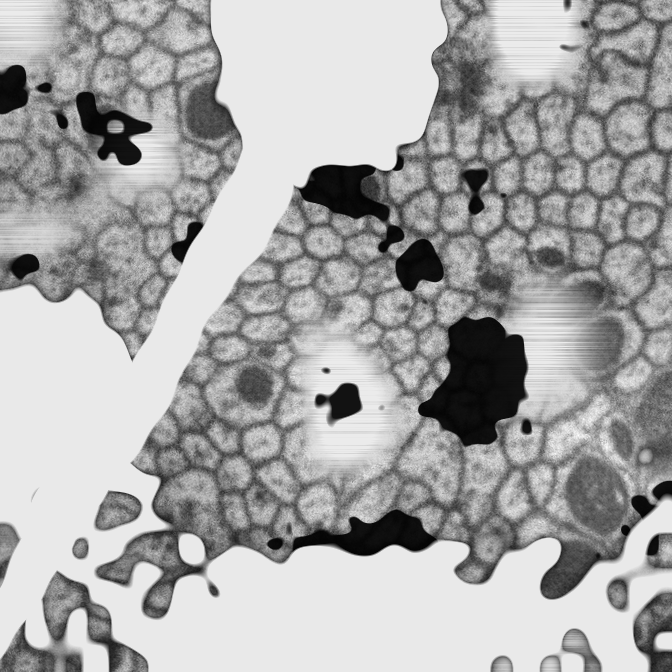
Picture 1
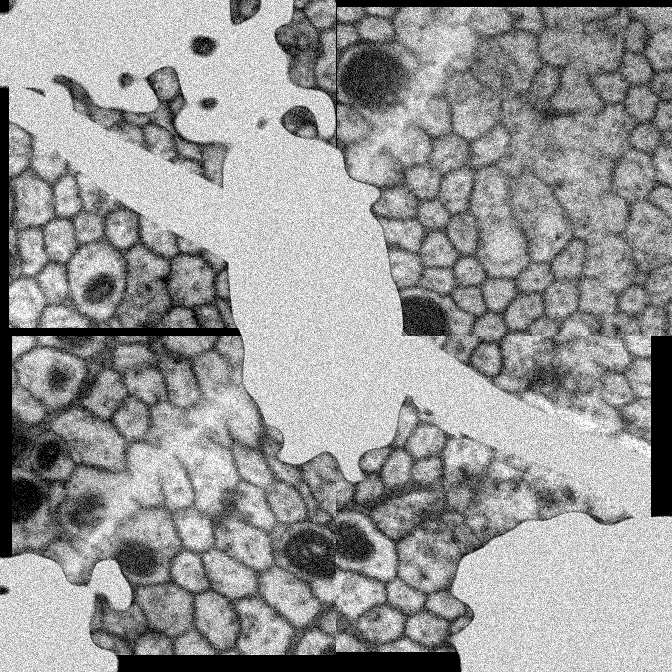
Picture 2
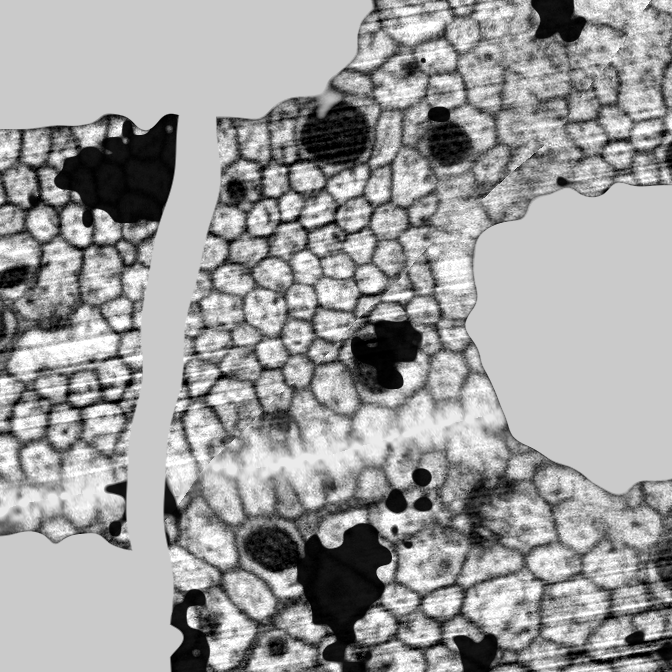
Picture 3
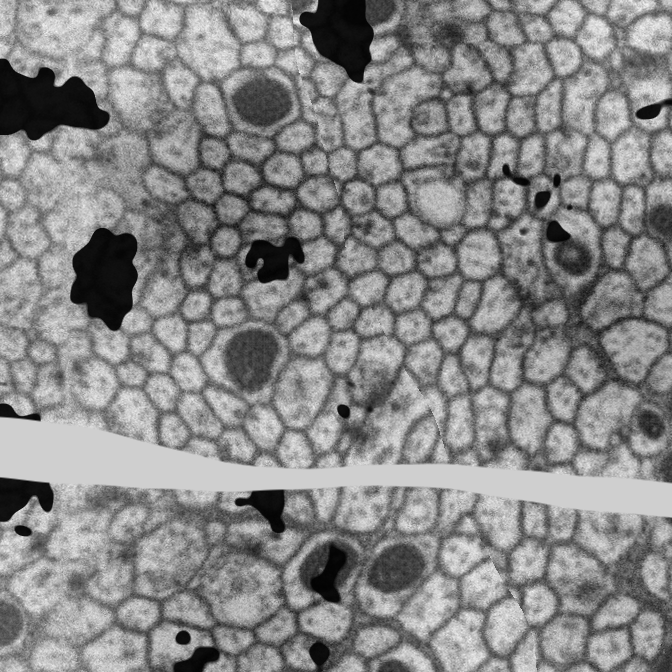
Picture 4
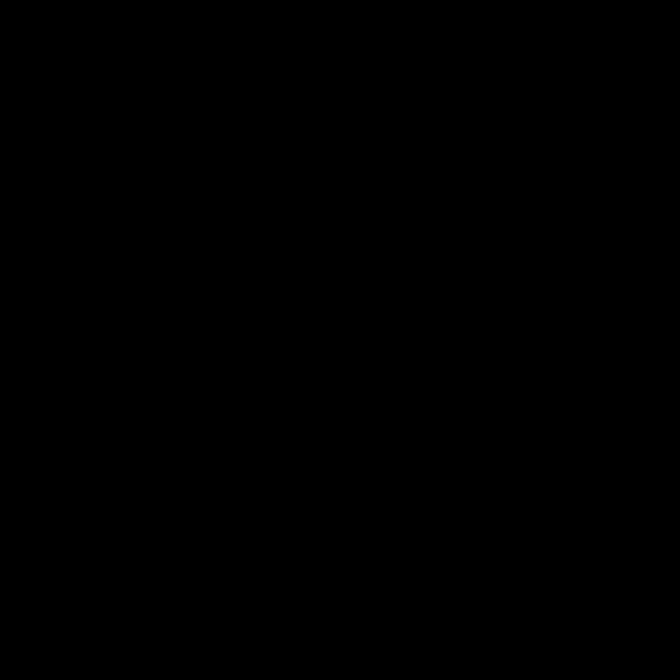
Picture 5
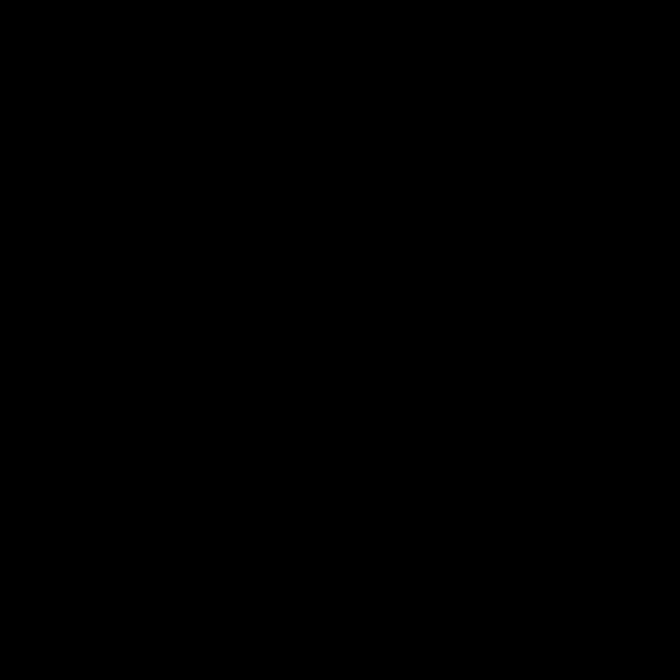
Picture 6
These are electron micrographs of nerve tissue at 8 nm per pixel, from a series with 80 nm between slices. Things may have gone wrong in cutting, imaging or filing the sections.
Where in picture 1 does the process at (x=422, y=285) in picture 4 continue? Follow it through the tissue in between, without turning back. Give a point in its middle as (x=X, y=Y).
(x=394, y=309)

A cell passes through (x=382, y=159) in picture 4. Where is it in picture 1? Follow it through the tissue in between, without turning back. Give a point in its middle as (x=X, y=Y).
(x=365, y=186)

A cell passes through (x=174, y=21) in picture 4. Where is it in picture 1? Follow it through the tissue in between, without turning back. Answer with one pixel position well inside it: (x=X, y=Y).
(x=121, y=41)

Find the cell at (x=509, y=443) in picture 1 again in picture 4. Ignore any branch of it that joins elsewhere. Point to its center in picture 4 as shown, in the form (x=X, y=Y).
(x=562, y=442)

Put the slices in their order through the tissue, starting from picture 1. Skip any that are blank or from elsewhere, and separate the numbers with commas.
1, 3, 2, 4

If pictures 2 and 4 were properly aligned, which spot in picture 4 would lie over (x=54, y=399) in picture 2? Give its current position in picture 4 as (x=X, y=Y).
(x=634, y=370)

